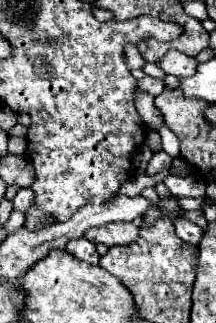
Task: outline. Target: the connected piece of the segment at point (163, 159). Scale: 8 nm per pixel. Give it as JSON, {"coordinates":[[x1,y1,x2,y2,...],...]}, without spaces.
{"coordinates":[[160,150,150,158,150,162,146,166,146,174,158,174,160,170,170,168,170,164,172,164,172,158,164,150]]}

